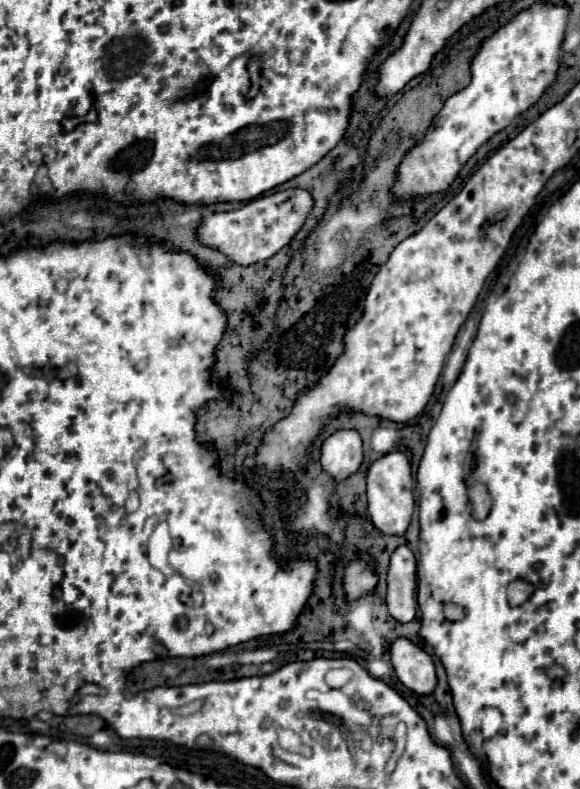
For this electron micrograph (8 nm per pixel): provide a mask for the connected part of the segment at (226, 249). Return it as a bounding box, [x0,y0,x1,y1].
[198,188,312,266]

